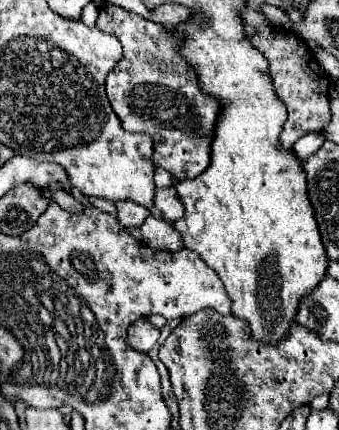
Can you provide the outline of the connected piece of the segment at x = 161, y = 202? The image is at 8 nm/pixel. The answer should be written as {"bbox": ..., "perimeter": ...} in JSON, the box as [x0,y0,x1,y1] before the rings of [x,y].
{"bbox":[154,187,184,223],"perimeter":[[[166,187],[166,189],[156,189],[154,195],[154,209],[160,211],[160,215],[172,223],[176,219],[180,219],[184,215],[184,207],[178,199],[178,193],[174,187]]]}

